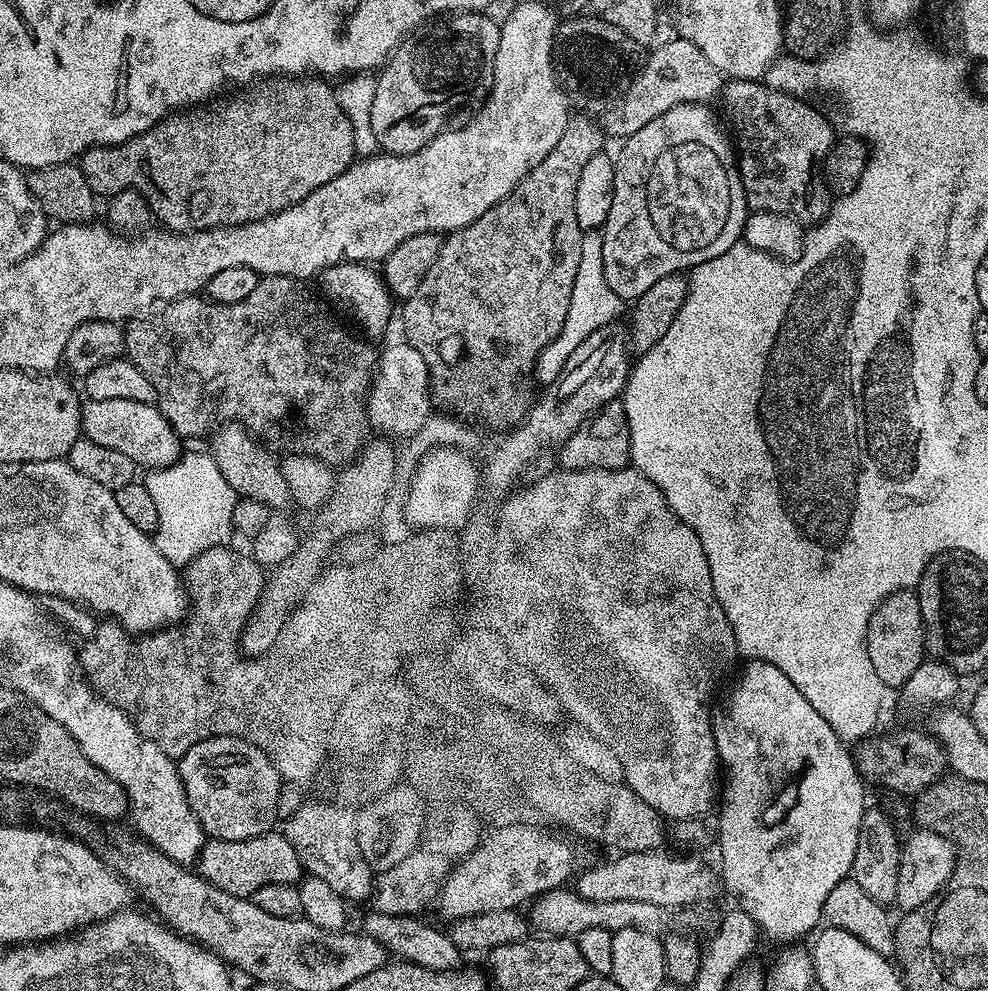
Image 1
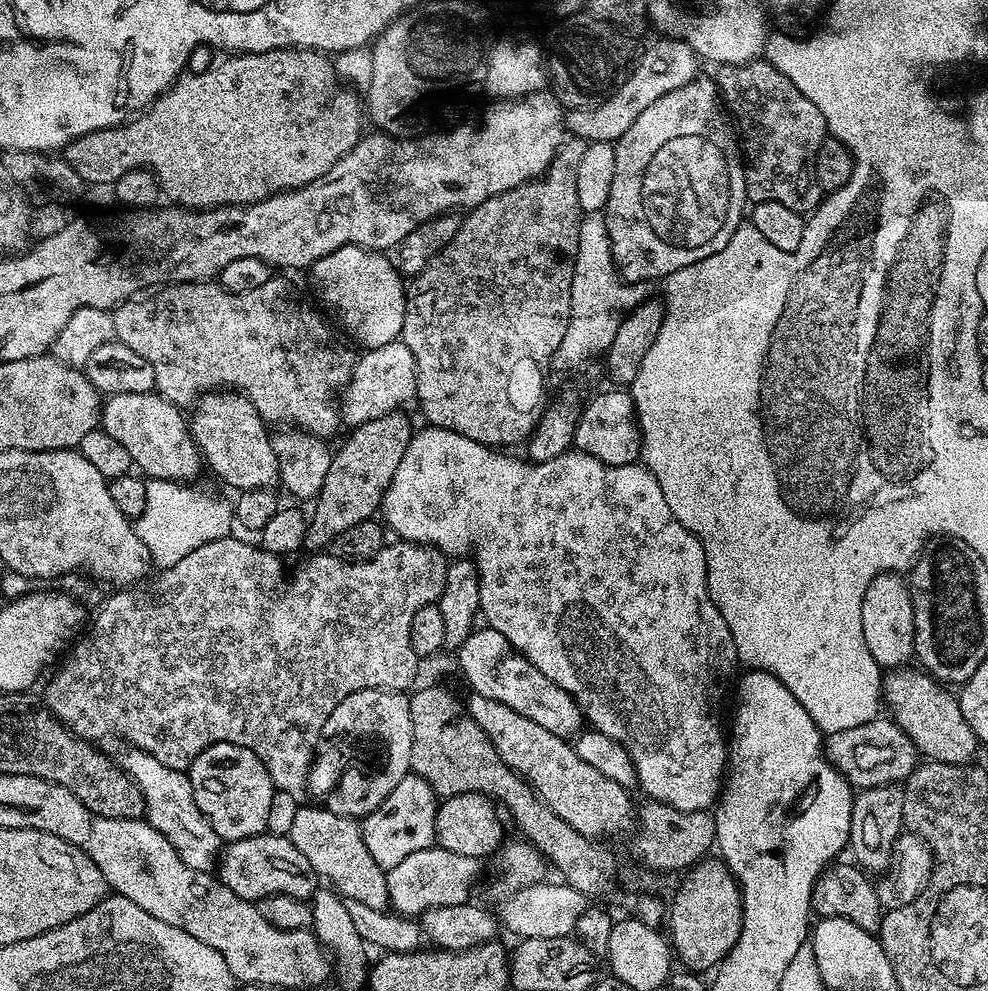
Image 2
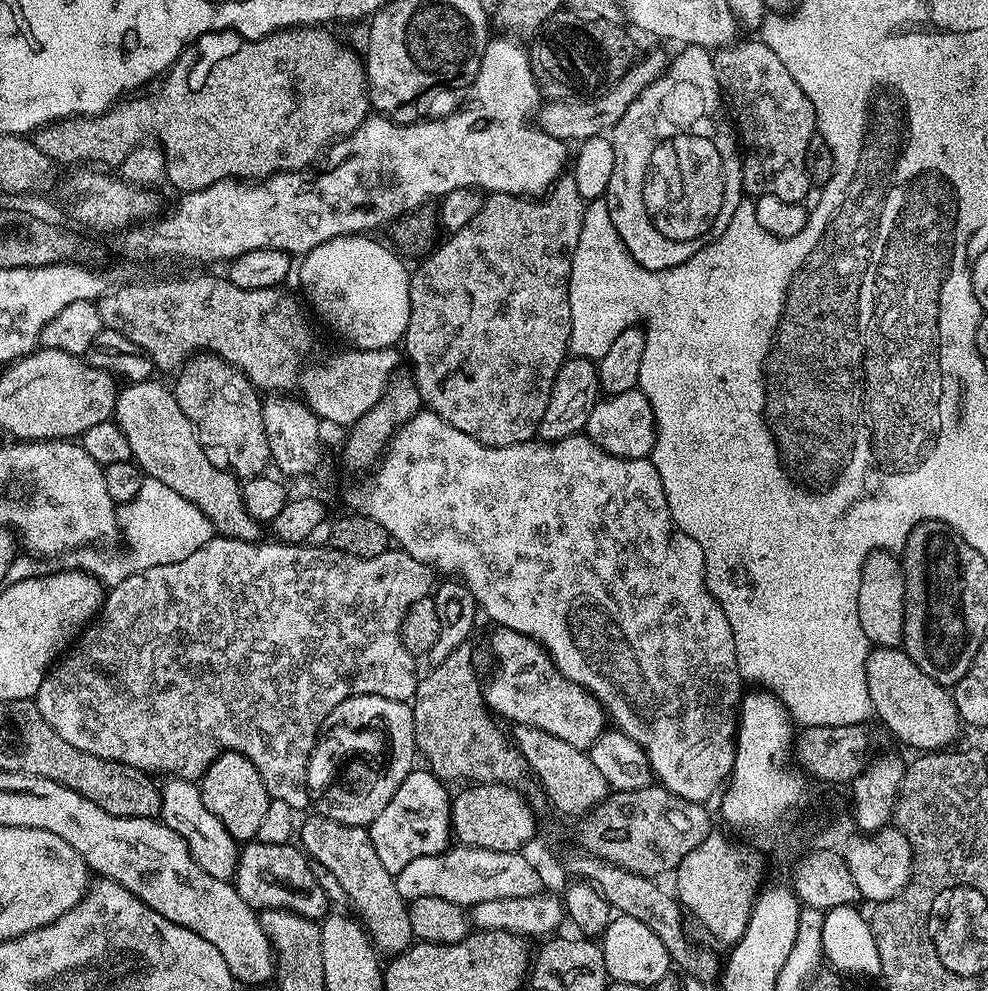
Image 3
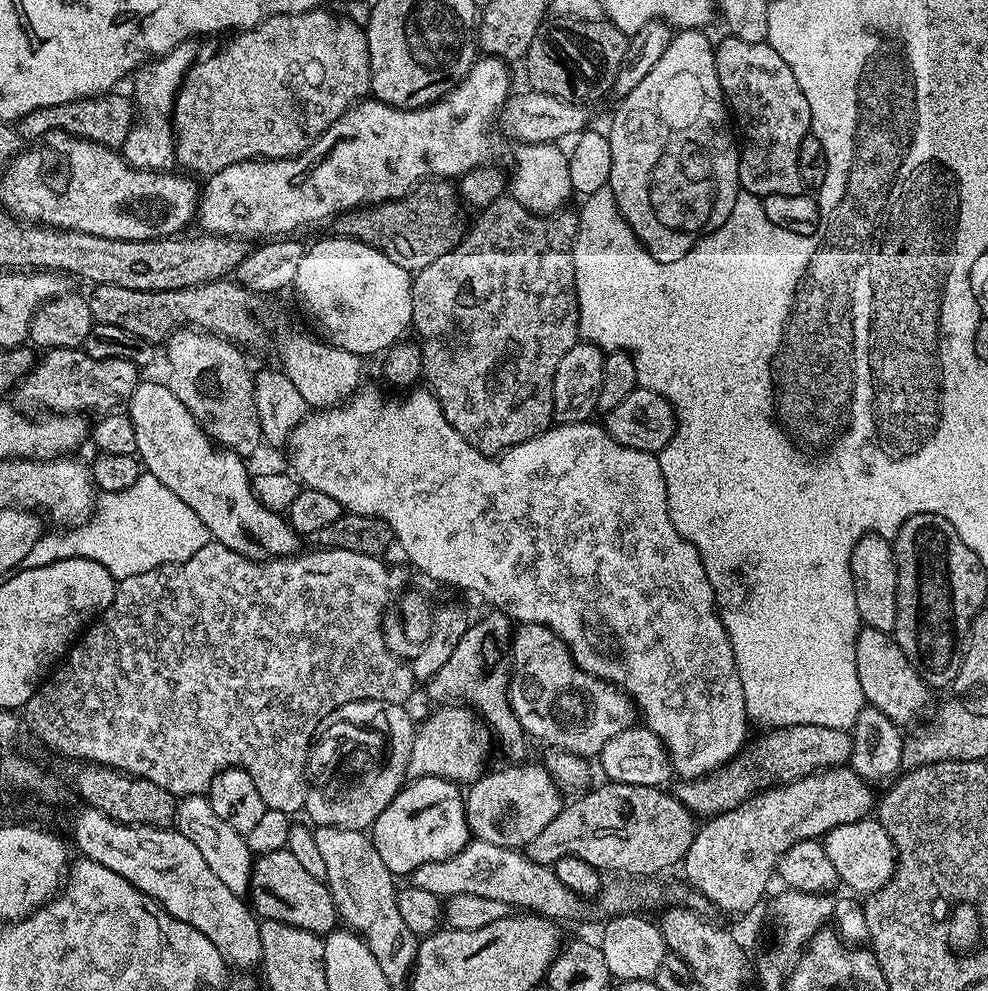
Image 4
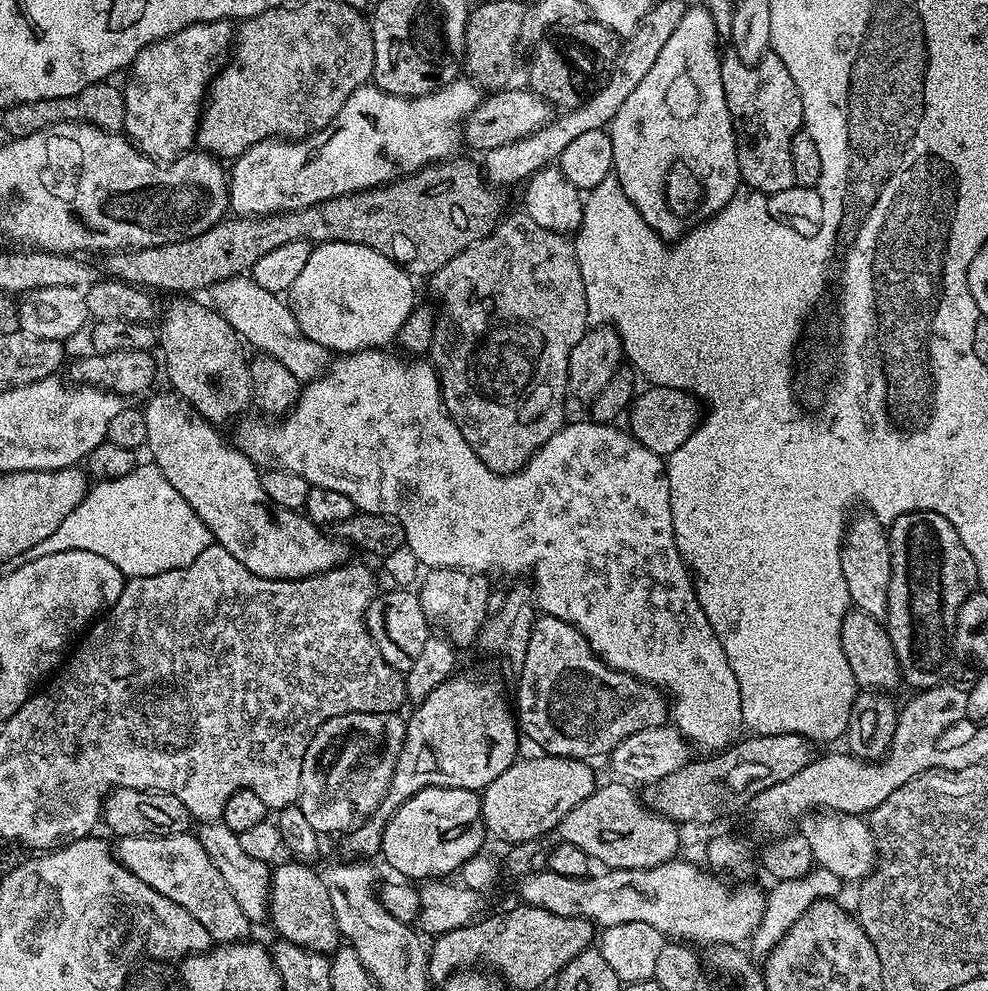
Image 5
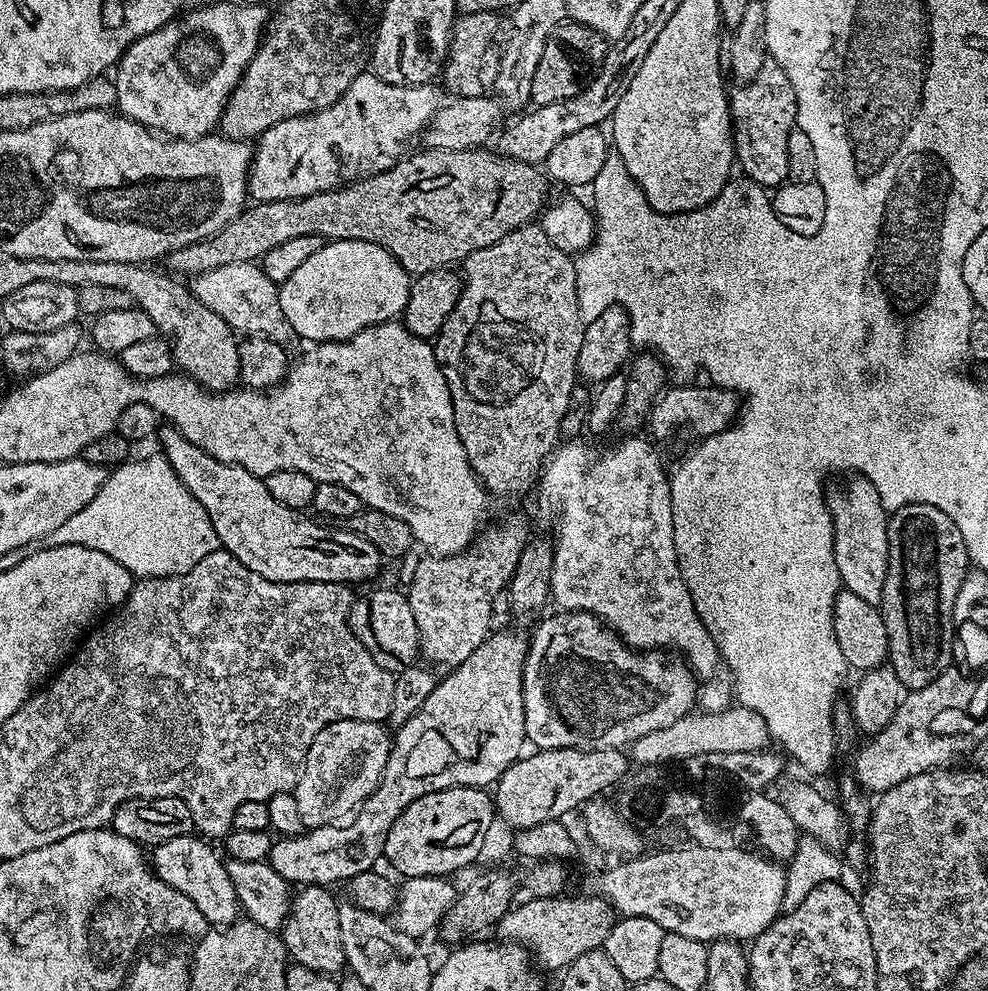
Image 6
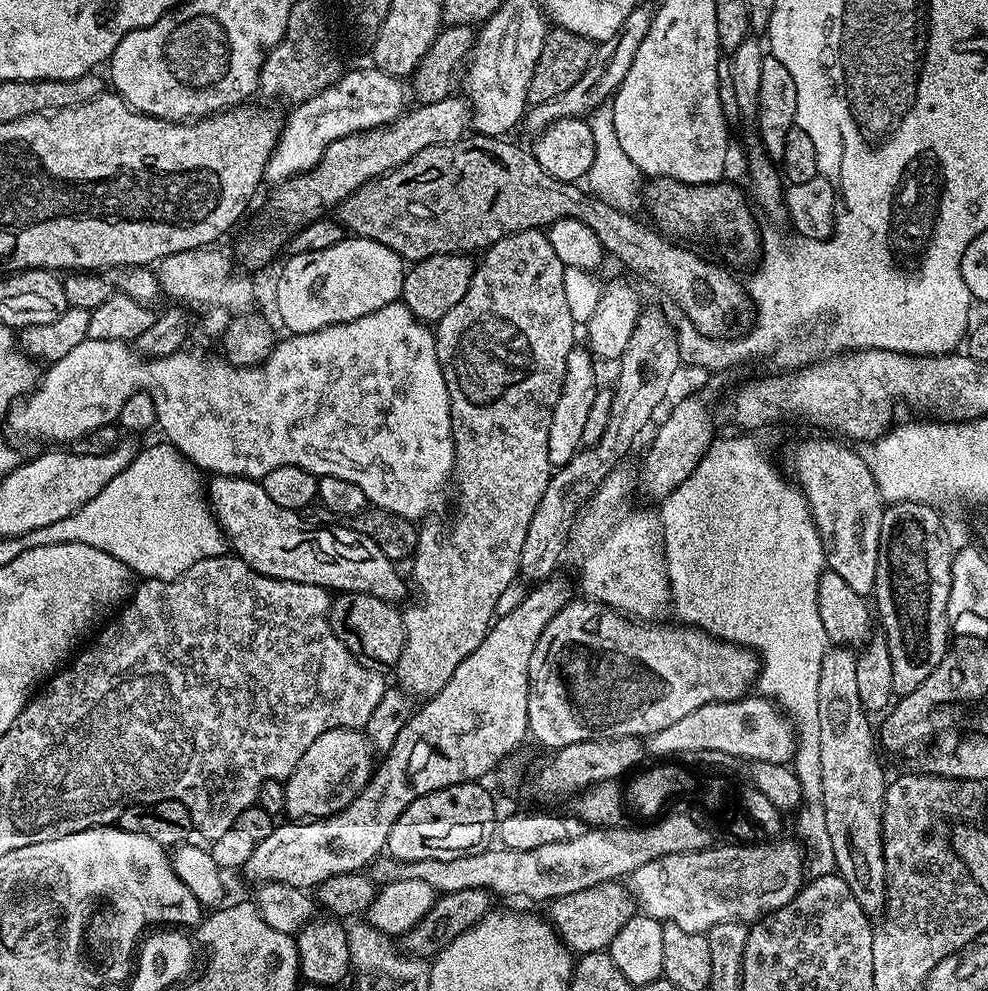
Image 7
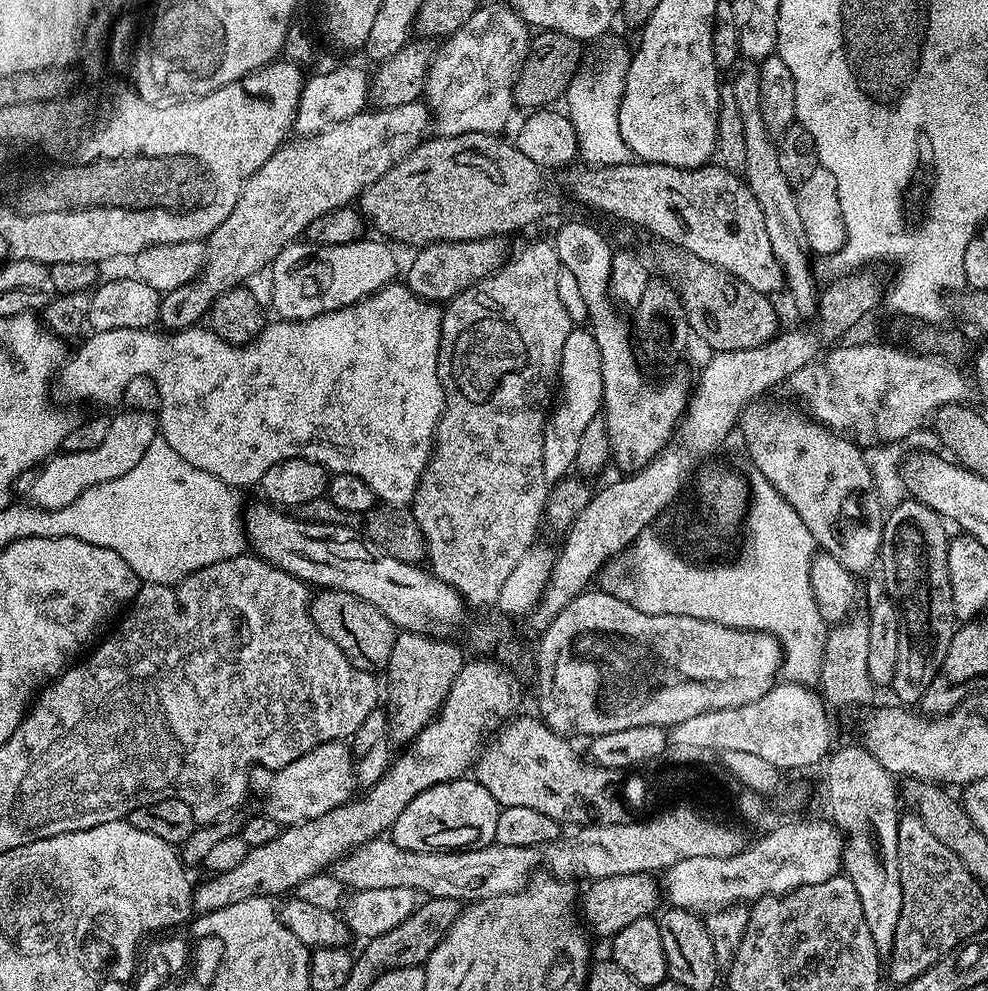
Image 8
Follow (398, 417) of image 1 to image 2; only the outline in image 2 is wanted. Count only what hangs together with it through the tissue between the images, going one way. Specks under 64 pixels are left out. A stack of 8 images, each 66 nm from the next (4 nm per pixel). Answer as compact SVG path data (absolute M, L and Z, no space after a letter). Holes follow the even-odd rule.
M397 338L386 342L386 346L367 349L364 357L352 366L352 377L338 397L338 407L343 423L348 426L365 424L374 418L403 409L403 404L412 404L416 398L416 363L410 346Z

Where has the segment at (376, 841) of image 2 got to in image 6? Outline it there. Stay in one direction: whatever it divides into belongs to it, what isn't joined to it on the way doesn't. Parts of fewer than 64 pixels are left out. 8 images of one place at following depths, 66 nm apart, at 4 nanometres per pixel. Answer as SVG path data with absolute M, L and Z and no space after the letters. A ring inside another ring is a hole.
M447 788L434 794L426 794L406 810L390 826L390 834L386 838L383 859L388 860L388 864L396 872L401 872L401 877L410 876L443 876L451 877L451 872L456 872L459 868L464 868L467 864L472 864L480 856L480 851L484 848L484 839L488 836L488 831L492 828L492 816L494 820L494 800L485 789L482 788Z

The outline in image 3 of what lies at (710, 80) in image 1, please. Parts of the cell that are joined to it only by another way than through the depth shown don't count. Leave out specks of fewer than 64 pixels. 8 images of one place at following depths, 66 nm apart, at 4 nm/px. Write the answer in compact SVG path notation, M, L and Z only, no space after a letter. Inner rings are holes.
M652 52L649 56L641 55L628 69L628 73L607 92L591 98L568 98L572 100L552 100L543 105L538 113L538 123L546 134L565 142L579 142L589 140L595 136L611 133L614 125L630 110L630 106L646 90L646 86L653 84L668 68L669 53Z

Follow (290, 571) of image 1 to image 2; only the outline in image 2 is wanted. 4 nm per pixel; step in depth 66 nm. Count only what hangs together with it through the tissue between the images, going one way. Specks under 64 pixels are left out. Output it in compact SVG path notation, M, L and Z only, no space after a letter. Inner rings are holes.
M397 410L382 418L355 425L349 431L352 433L345 438L344 445L333 451L326 482L322 482L322 490L311 505L313 508L304 539L304 548L309 553L316 554L327 549L324 547L331 540L332 543L339 541L343 532L373 519L381 511L394 470L398 470L398 462L402 462L402 454L406 454L406 446L414 435L414 427L404 414Z

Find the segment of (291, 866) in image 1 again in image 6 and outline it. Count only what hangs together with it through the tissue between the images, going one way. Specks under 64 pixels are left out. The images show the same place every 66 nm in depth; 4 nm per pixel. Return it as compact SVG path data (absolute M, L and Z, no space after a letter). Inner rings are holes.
M310 884L299 889L291 897L288 916L284 919L282 939L292 964L301 964L315 972L343 973L344 951L342 950L342 926L338 926L340 904L331 896L327 887Z

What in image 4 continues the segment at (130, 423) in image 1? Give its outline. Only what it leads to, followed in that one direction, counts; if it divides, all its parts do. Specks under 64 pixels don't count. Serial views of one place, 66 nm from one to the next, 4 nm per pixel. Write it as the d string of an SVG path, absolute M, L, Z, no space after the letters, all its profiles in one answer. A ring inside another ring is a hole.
M148 379L141 382L127 402L126 415L128 415L130 422L134 426L136 456L142 465L143 471L149 476L158 478L158 482L162 482L162 486L166 486L166 490L174 490L174 494L178 494L178 498L182 498L182 502L186 502L186 506L190 506L190 510L194 510L194 514L198 514L198 518L202 518L202 526L206 526L209 537L215 543L226 546L238 554L247 556L249 560L267 560L269 558L295 556L301 551L302 545L300 544L302 544L302 537L288 525L287 519L281 513L271 512L266 506L262 506L262 502L256 497L256 492L252 489L252 476L250 475L250 471L248 472L247 466L244 465L247 464L245 457L238 455L237 452L230 452L226 448L217 446L202 430L202 426L198 426L194 414L190 414L190 410L186 410L186 406L182 406L182 402L178 402L174 390L170 390L167 383L160 382L160 384L155 384L154 381Z

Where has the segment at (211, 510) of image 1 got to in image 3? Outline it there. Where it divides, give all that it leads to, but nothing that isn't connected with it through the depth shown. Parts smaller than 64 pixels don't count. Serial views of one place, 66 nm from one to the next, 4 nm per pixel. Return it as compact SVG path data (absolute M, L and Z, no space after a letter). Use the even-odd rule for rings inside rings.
M147 478L133 500L119 505L118 532L121 537L124 535L128 543L124 564L132 572L182 562L182 558L190 558L194 550L202 550L202 546L206 546L214 535L210 518L206 518L206 514L202 514L194 502L186 502L186 498L182 498L182 494L174 494L170 486L162 486L162 482Z

